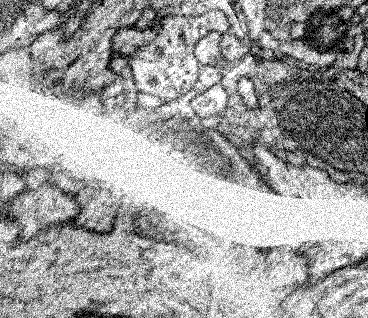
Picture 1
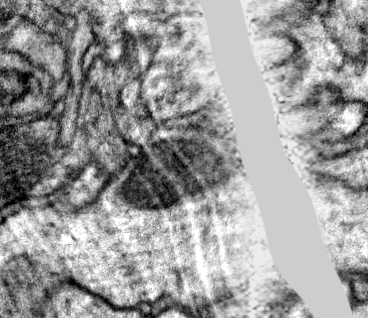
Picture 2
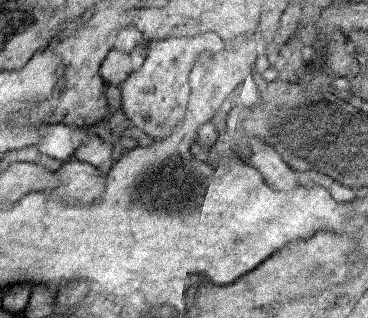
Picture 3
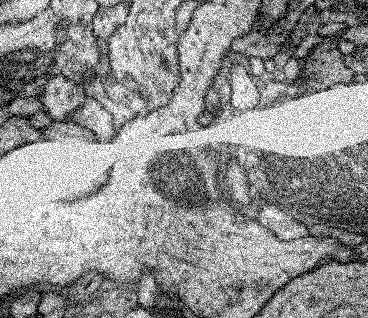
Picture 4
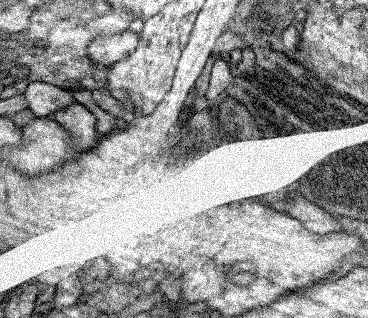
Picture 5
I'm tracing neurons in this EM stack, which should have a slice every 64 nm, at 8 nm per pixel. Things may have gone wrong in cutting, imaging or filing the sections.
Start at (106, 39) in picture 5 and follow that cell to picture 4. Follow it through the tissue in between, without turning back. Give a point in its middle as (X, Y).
(104, 22)

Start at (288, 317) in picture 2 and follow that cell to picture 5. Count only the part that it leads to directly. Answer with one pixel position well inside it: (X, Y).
(70, 285)

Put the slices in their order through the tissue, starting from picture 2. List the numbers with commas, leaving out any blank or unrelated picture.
2, 1, 3, 4, 5

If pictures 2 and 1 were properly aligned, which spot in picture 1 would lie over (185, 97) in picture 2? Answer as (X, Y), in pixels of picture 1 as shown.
(160, 82)

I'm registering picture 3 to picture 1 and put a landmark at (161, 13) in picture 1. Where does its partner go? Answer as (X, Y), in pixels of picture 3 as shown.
(150, 35)

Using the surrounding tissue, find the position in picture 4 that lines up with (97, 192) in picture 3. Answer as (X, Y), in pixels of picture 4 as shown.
(107, 178)

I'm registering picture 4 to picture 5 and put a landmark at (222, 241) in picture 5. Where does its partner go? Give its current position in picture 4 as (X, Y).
(208, 250)

